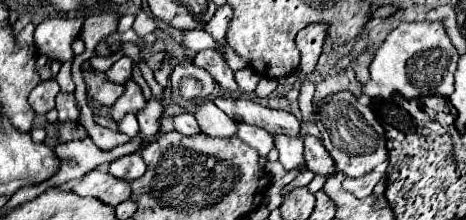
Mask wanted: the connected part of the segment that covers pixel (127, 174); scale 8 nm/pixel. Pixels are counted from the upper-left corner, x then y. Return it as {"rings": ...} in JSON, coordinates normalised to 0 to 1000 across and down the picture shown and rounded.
{"rings":[[[288,691],[288,700],[275,700],[275,709],[262,709],[262,718],[245,727],[245,736],[232,755],[232,773],[236,773],[236,791],[249,800],[249,809],[262,809],[262,818],[283,827],[283,818],[292,818],[292,809],[300,809],[300,800],[309,791],[313,745],[309,745],[305,709],[300,709],[296,691]]]}

